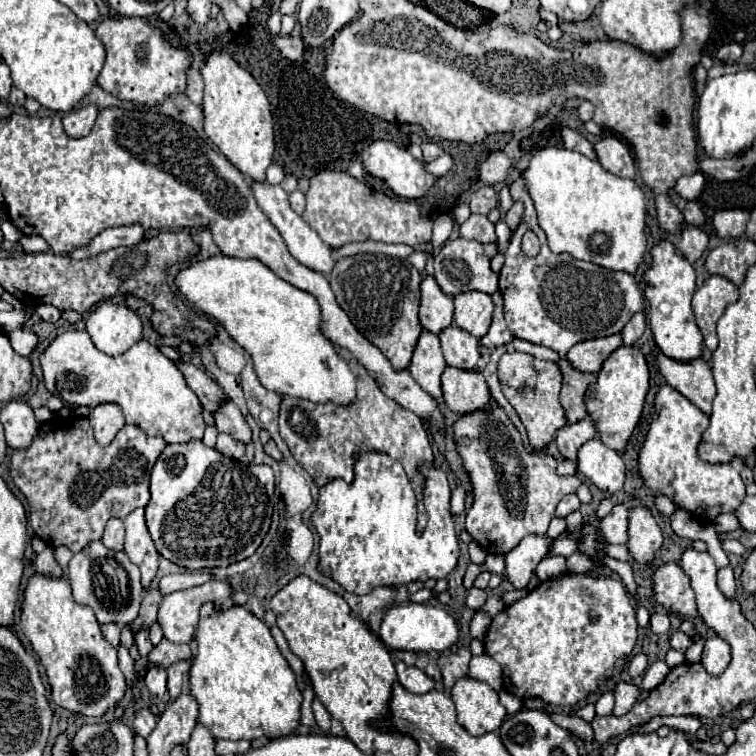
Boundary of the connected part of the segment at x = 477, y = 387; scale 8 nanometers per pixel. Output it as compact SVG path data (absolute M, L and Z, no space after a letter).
M446 367L442 373L442 397L454 413L470 413L490 407L490 391L480 371Z

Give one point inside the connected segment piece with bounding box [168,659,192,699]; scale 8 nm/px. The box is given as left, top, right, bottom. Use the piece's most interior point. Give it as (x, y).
(176, 673)

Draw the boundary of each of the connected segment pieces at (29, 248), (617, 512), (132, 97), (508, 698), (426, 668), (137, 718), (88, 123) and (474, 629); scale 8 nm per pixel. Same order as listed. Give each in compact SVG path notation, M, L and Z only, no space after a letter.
M38 235L22 237L22 239L20 239L20 245L24 247L26 253L42 253L42 251L48 251L48 249L50 249L48 243L46 243L42 237L38 237Z
M614 505L614 509L600 521L600 531L608 543L624 545L628 541L628 509Z
M104 17L96 27L96 37L106 47L106 63L100 71L98 85L108 91L110 95L130 101L134 105L160 105L166 101L166 97L174 93L186 91L186 71L192 63L192 53L188 49L176 49L168 43L168 33L172 33L168 21L156 19L156 27L150 25L144 17Z
M498 691L498 695L500 695L500 703L506 707L508 715L514 715L522 709L522 699L518 699L516 695L512 695L508 691Z
M392 651L392 655L400 661L404 661L406 665L416 665L418 669L422 669L426 675L430 675L434 681L440 683L440 671L436 667L436 661L428 655L428 653L412 653L412 651Z
M140 709L140 711L134 713L134 731L136 731L136 735L148 737L154 727L156 727L156 717L150 709Z
M94 105L70 111L62 117L62 127L64 127L66 135L70 135L70 137L76 137L76 139L86 137L92 131L96 115L98 115L98 109Z
M478 611L474 615L472 623L470 623L470 635L472 635L472 639L484 639L488 627L490 627L490 617L486 613L480 613Z

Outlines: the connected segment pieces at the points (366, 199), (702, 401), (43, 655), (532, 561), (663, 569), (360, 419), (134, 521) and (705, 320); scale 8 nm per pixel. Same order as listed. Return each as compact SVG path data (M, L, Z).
M320 171L310 179L306 193L306 209L302 219L322 237L332 249L352 241L384 241L424 247L432 236L432 220L423 217L415 200L388 197L380 191L372 191L344 171Z
M656 353L660 373L666 377L668 385L678 389L686 399L690 399L706 415L712 411L712 401L716 395L716 385L712 371L704 359L694 359L690 363L680 363Z
M36 573L24 591L24 603L22 603L22 631L24 635L32 641L34 653L40 657L50 687L52 687L52 701L58 707L64 707L68 711L86 715L86 717L102 717L108 709L112 709L126 691L126 679L122 671L118 669L118 659L116 659L116 647L112 647L100 633L100 623L96 621L96 615L90 607L78 605L72 599L70 591L70 581L68 577L60 579L50 579L40 573Z
M526 535L518 547L506 555L506 579L516 589L526 589L532 571L538 561L550 553L552 543L554 539L548 535Z
M676 561L664 563L654 569L652 593L656 605L664 607L666 611L678 613L682 617L700 619L694 591L690 587L690 577L682 571Z
M338 347L340 357L344 357L350 365L354 365L354 373L358 377L358 397L352 405L336 405L336 403L312 403L306 399L296 397L282 397L280 405L280 435L288 443L292 455L296 461L310 473L310 477L316 481L318 487L324 487L326 483L334 479L344 479L346 483L352 483L354 479L354 463L356 453L366 451L380 451L394 459L398 459L404 465L404 471L408 473L416 499L418 499L418 523L416 531L418 535L424 531L428 515L422 503L424 495L424 475L420 473L422 465L432 465L434 453L428 441L428 433L422 425L422 419L400 407L396 401L386 397L376 381L368 375L364 367L354 363L350 355Z
M134 509L126 519L126 541L124 541L124 553L130 557L132 563L136 563L142 571L142 587L144 591L150 587L152 579L158 571L158 551L154 549L154 543L150 539L150 533L146 529L145 509Z
M710 275L704 285L694 293L692 309L696 313L698 327L704 335L704 345L714 351L718 347L716 321L724 313L726 305L738 301L738 287L722 275Z

